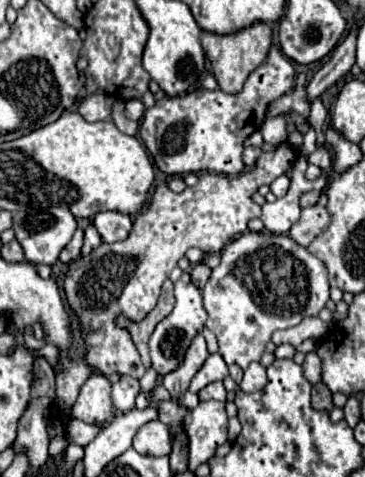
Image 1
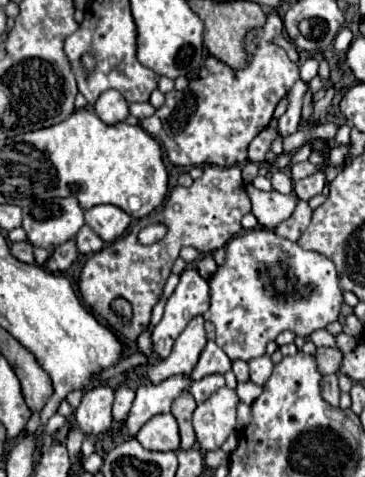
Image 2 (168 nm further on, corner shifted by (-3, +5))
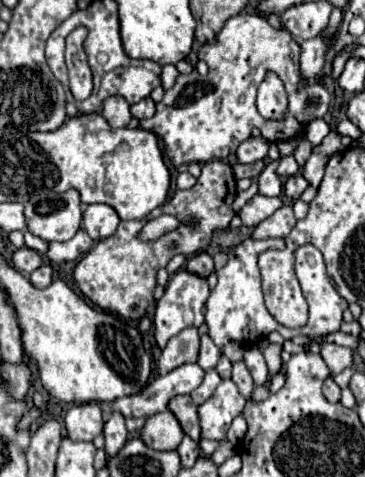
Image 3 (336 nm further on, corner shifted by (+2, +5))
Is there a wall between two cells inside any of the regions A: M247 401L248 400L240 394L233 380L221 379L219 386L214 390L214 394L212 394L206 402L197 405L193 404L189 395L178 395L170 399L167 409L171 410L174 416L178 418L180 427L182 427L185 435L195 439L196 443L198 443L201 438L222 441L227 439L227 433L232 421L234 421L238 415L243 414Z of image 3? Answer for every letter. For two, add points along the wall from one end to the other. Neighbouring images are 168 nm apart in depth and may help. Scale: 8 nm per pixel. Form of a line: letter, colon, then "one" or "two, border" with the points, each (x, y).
A: two, border (197, 405), (199, 421), (201, 437)

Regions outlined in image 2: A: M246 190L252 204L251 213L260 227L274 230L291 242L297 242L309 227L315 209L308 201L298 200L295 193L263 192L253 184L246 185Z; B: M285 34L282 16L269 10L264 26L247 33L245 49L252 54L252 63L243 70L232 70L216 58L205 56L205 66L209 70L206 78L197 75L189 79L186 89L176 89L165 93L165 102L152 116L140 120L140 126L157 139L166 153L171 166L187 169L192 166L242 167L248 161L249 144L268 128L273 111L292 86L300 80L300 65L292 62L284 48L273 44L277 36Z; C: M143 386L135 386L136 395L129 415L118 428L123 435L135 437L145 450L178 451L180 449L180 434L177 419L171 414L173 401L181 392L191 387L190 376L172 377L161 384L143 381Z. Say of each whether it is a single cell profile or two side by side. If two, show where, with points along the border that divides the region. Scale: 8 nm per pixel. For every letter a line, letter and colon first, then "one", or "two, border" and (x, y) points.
A: two, border (298, 200), (292, 213), (275, 230)
B: one
C: two, border (169, 413), (164, 412), (153, 415), (134, 436)

